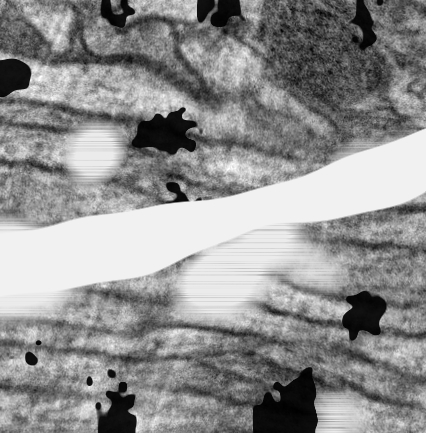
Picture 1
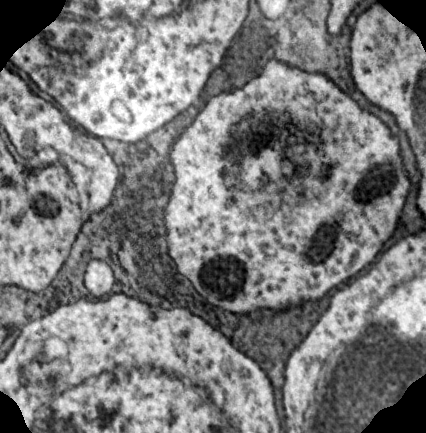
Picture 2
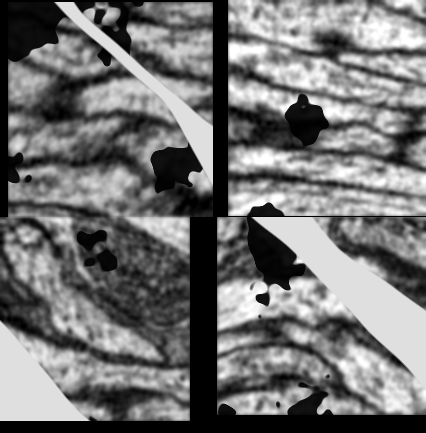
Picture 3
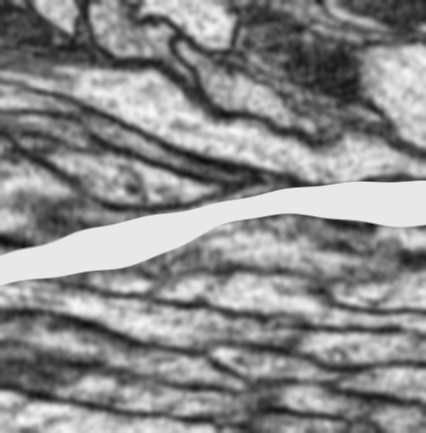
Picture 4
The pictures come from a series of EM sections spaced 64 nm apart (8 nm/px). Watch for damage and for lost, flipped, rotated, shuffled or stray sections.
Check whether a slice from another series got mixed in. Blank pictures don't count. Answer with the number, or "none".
2

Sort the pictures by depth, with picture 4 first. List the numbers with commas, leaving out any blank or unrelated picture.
4, 1, 3

